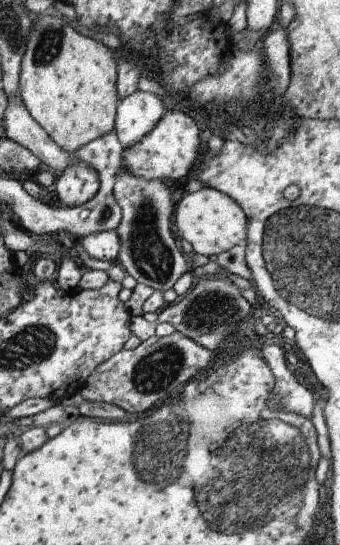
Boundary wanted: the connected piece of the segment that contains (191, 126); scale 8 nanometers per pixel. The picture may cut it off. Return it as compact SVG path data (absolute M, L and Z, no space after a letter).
M178 107L166 109L156 125L131 146L123 147L121 165L145 180L182 179L192 172L200 153L200 131L196 121Z

